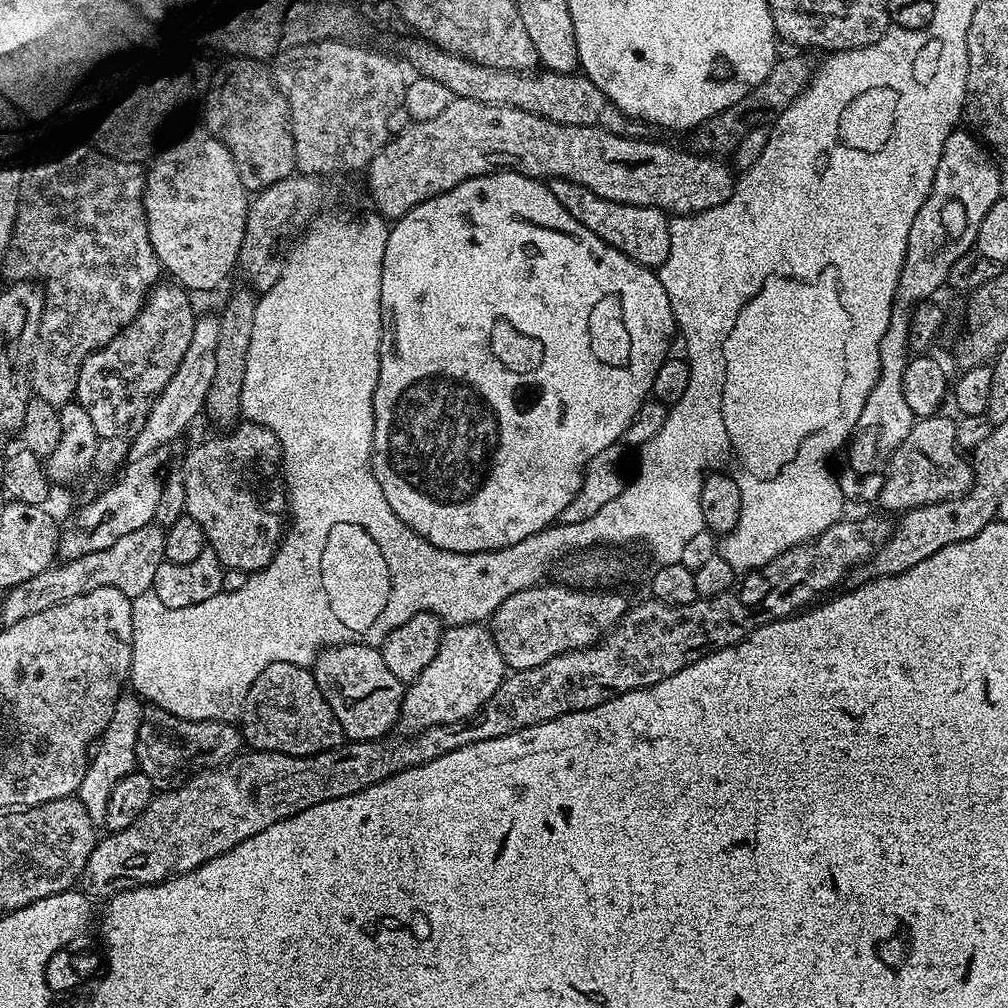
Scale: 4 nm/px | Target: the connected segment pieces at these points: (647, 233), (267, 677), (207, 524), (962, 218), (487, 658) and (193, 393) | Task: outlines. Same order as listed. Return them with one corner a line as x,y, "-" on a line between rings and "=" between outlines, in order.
561,176
547,181
547,186
556,195
558,202
562,202
562,206
566,206
566,210
570,210
570,214
574,214
578,222
582,222
582,226
598,234
598,238
602,238
610,246
622,250
622,254
626,254
634,262
653,270
659,270
662,262
666,262
666,254
670,254
669,213
660,208
610,202
594,194
594,190
=
270,662
270,666
254,678
254,686
250,686
239,716
243,743
257,752
313,756
334,750
346,740
338,718
334,718
334,710
330,710
322,690
318,690
311,667
303,664
=
240,422
229,427
221,436
204,440
184,460
182,471
186,482
185,513
202,526
207,547
218,554
225,569
260,572
274,558
284,539
288,516
288,494
284,482
284,470
278,438
266,426
=
963,130
948,135
942,146
942,158
938,158
930,194
926,202
922,202
914,218
914,226
910,226
906,258
892,303
890,326
886,326
886,334
882,334
879,346
880,373
874,382
874,390
870,390
870,398
866,398
866,406
862,406
862,414
858,414
858,422
842,449
844,461
840,468
838,464
836,481
845,501
875,501
879,497
884,477
888,475
890,458
894,450
902,446
902,438
910,434
914,423
910,406
902,395
902,374
906,374
910,359
908,335
912,313
916,311
917,304
925,303
932,298
928,296
947,285
950,266
954,266
962,254
973,251
982,218
986,218
990,206
1001,199
1000,172
992,165
993,157
985,151
982,144
981,148
979,142
=
483,623
454,624
444,629
438,654
430,666
404,689
398,728
401,733
415,734
430,726
470,718
498,690
506,675
506,665
491,631
=
197,315
194,322
194,335
190,338
190,347
186,350
186,355
182,357
178,370
174,370
174,378
170,378
170,382
166,382
166,390
162,390
162,394
158,394
158,398
146,418
146,426
142,426
142,430
138,430
138,434
133,436
130,441
131,459
146,458
146,454
176,442
176,439
191,426
192,419
204,412
206,394
210,390
210,382
214,382
214,370
218,366
219,329
219,315

